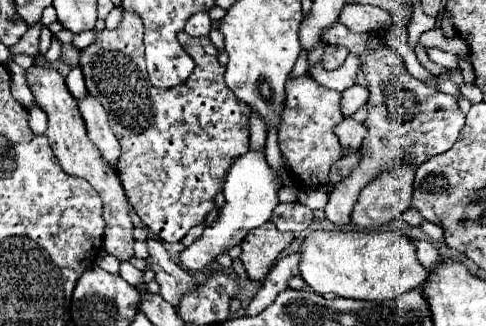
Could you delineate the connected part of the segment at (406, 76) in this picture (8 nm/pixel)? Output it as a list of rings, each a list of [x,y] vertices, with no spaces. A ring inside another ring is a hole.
[[[336,23],[330,27],[324,35],[326,43],[332,45],[346,45],[352,53],[362,55],[362,69],[366,77],[366,85],[370,89],[368,97],[368,119],[364,121],[368,127],[368,135],[362,141],[362,161],[360,165],[342,179],[330,193],[330,199],[326,203],[326,219],[334,223],[348,223],[352,207],[358,199],[358,193],[370,179],[374,179],[382,169],[404,165],[408,163],[420,165],[422,161],[430,159],[432,155],[444,153],[452,147],[452,143],[458,139],[460,129],[464,127],[464,113],[458,109],[456,99],[452,95],[446,95],[442,91],[428,91],[426,85],[422,85],[418,79],[414,79],[402,57],[396,53],[396,49],[382,45],[370,53],[364,53],[368,35],[356,35],[350,33],[342,23]]]

